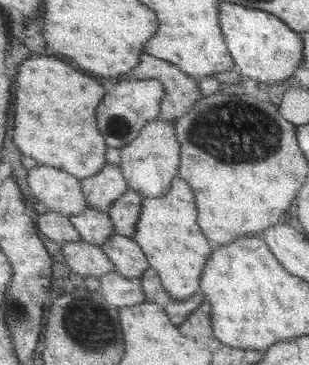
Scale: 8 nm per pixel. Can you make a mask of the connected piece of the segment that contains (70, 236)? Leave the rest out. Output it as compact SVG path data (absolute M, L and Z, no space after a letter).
M41 207L37 224L46 239L54 241L61 247L68 242L81 242L83 239L73 221L60 212Z

